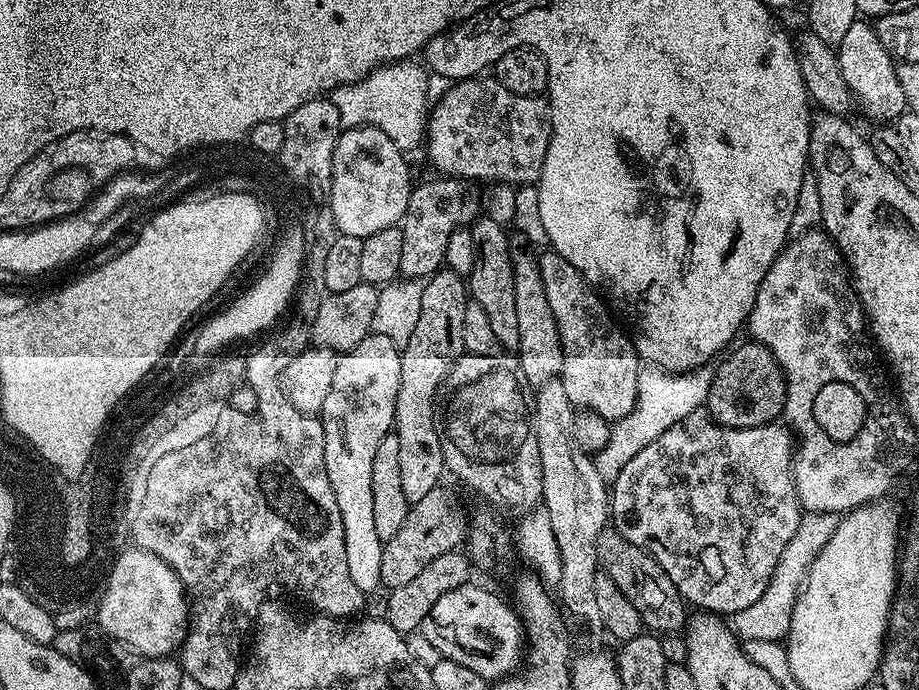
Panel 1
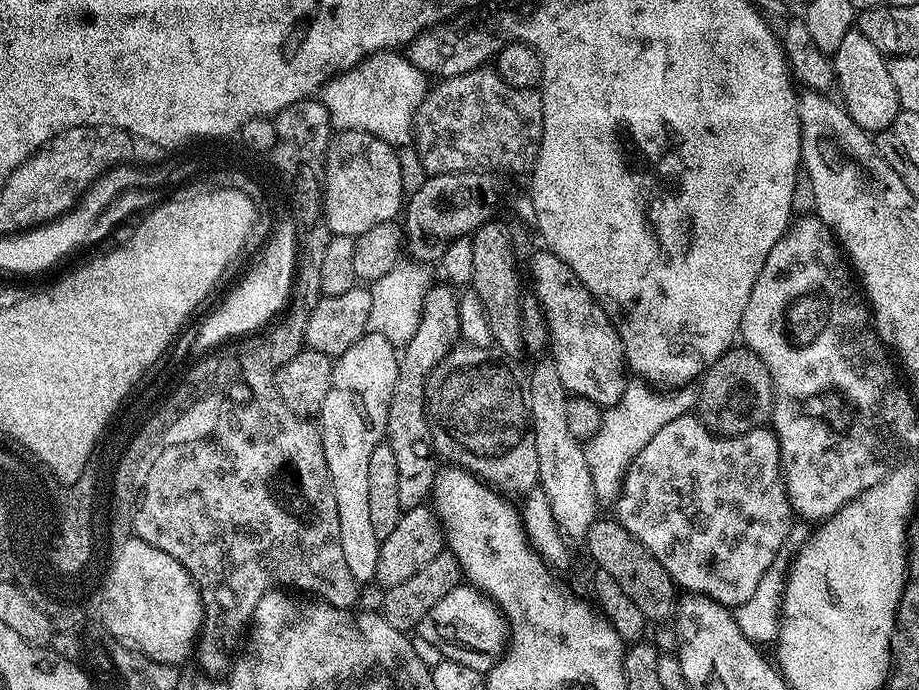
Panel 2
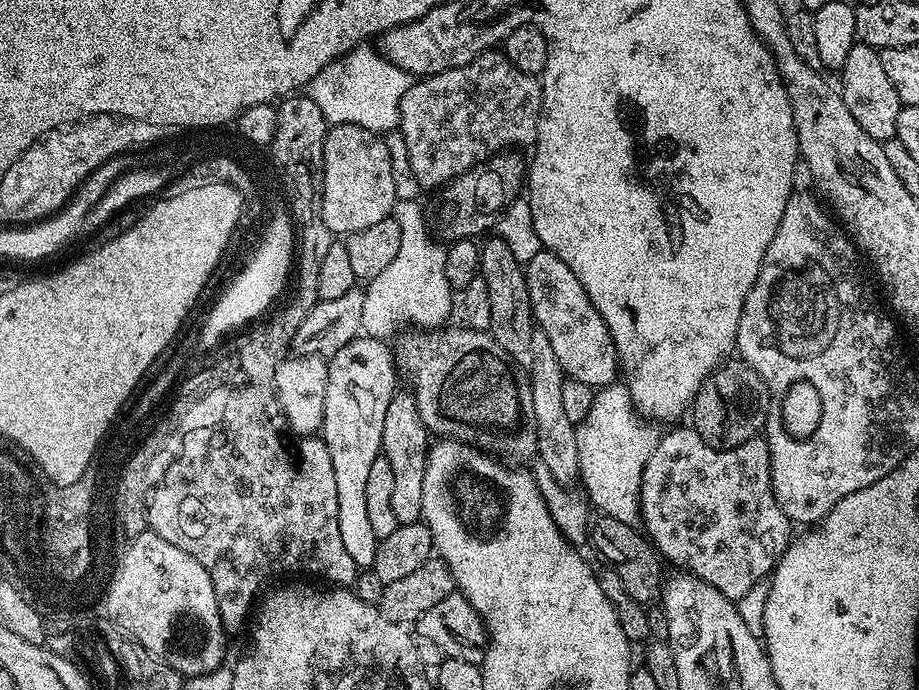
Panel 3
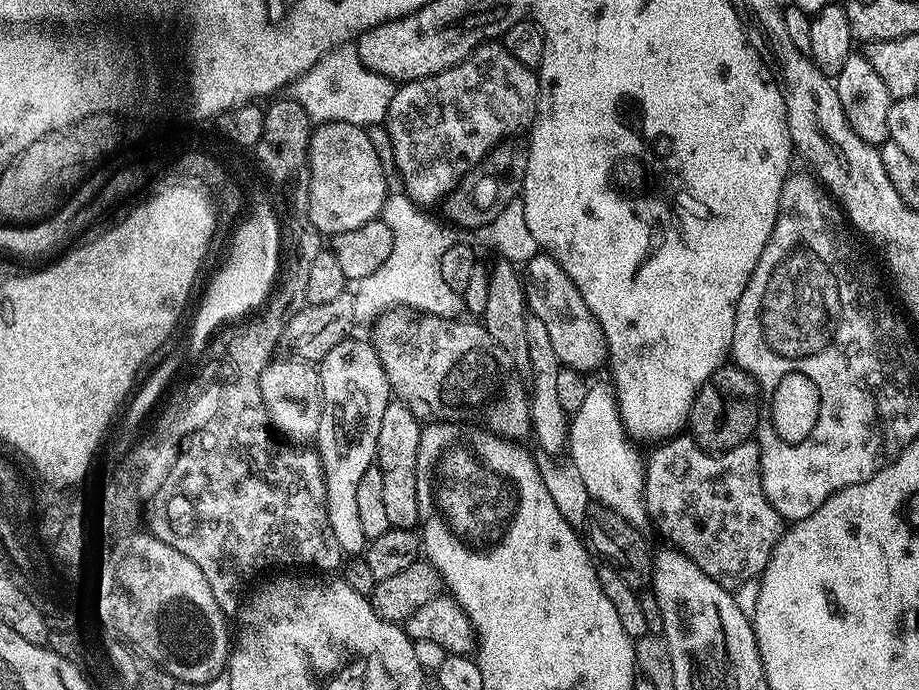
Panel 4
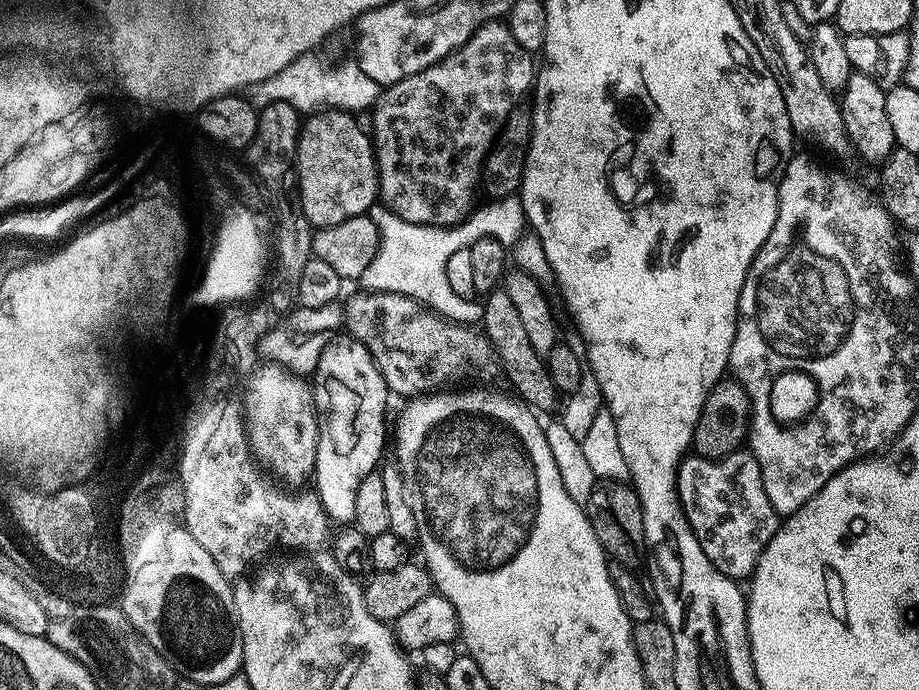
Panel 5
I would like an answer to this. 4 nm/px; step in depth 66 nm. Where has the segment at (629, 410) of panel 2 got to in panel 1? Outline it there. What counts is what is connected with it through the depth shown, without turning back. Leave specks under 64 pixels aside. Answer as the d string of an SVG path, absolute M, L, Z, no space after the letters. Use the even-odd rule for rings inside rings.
M655 366L645 367L638 378L636 406L630 410L630 414L611 425L606 446L602 446L602 450L595 453L596 469L603 480L616 481L622 466L626 466L626 462L630 462L630 458L634 458L638 450L650 446L650 442L654 442L658 434L670 430L670 426L682 422L682 418L703 409L708 398L712 373L713 369L708 366L679 374L666 372Z

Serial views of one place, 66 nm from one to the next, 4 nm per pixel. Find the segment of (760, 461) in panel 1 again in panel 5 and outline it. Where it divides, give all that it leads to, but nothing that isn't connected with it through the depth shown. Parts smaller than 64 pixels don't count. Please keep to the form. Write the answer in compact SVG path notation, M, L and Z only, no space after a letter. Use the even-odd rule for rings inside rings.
M737 450L721 460L685 455L675 470L675 483L676 499L706 558L737 582L743 581L743 576L751 577L762 550L782 523L774 506L770 506L770 498L766 498L762 470L751 451Z

